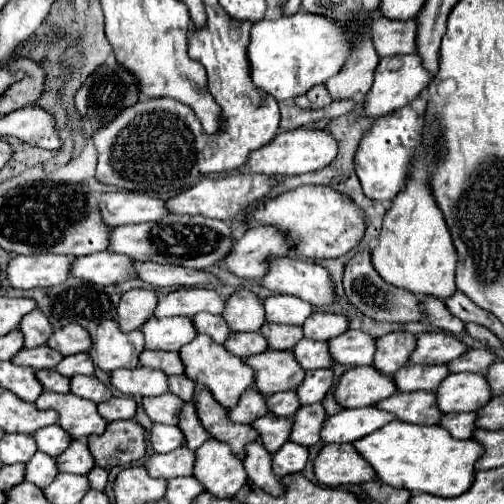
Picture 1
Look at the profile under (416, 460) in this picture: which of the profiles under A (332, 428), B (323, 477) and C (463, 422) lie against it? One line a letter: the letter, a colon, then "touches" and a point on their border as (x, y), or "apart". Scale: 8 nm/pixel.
A: touches (374, 430)
B: touches (365, 459)
C: touches (453, 435)

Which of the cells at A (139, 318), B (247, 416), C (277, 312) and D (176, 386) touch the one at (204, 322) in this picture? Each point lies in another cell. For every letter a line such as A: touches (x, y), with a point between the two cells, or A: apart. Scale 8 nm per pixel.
A: apart
B: apart
C: apart
D: apart

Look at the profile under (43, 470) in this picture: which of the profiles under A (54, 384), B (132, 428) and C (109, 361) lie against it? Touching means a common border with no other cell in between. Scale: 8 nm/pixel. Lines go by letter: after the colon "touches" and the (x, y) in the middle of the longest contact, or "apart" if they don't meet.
A: apart
B: apart
C: apart

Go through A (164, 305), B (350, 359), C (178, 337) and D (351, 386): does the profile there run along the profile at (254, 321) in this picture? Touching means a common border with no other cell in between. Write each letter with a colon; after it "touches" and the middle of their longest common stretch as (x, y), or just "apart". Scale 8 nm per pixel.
A: touches (225, 306)
B: apart
C: apart
D: apart

